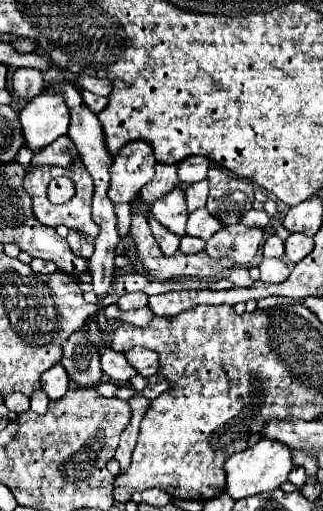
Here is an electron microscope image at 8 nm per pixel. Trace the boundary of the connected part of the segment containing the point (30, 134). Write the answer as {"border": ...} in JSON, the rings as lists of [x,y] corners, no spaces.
{"border":[[[40,94],[32,98],[20,112],[24,146],[38,152],[68,132],[70,112],[60,96]]]}

